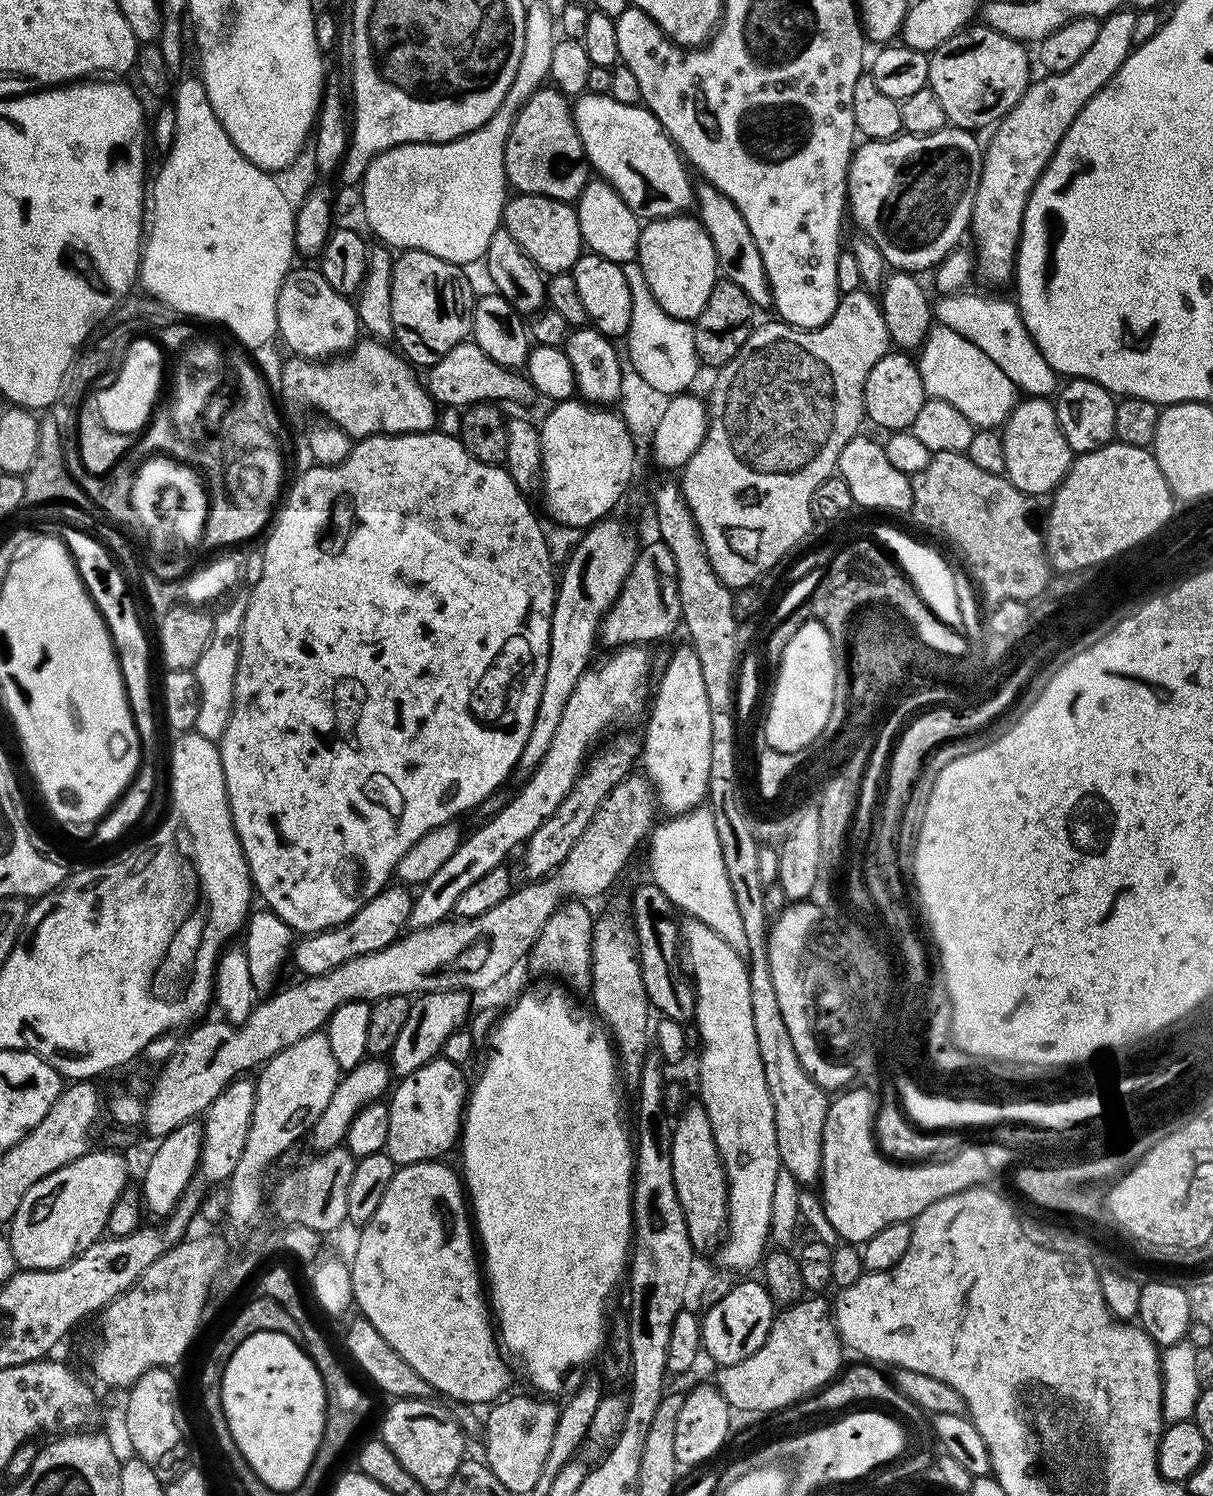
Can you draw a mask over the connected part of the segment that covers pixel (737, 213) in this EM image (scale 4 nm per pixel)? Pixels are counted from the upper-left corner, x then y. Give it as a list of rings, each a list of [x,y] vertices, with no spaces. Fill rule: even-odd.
[[[700,182],[694,188],[694,212],[700,225],[706,230],[710,242],[714,242],[714,254],[719,275],[723,279],[734,282],[746,293],[746,298],[757,309],[772,308],[772,291],[766,278],[766,266],[762,266],[762,254],[758,254],[758,242],[754,242],[754,234],[750,226],[746,226],[746,218],[742,218],[742,210],[722,194],[714,185]]]

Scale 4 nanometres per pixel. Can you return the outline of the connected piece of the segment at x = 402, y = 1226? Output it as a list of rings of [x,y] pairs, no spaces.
[[[423,1160],[397,1167],[390,1187],[374,1210],[374,1218],[359,1229],[356,1253],[350,1259],[353,1298],[359,1315],[368,1320],[418,1370],[437,1393],[469,1406],[491,1405],[508,1391],[508,1372],[500,1361],[501,1349],[490,1315],[489,1297],[482,1283],[482,1264],[474,1239],[474,1221],[462,1176],[440,1160]]]

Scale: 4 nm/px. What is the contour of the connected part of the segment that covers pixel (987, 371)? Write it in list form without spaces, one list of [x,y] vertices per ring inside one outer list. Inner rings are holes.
[[[941,326],[932,327],[918,349],[918,363],[925,393],[931,398],[950,403],[977,429],[999,429],[1008,415],[1016,409],[1016,384],[985,351],[954,330]]]

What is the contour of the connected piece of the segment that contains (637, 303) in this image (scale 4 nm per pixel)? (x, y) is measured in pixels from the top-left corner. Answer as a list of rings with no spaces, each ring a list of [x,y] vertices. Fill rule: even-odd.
[[[639,262],[625,264],[623,269],[632,295],[626,356],[632,360],[634,370],[663,394],[673,397],[687,393],[691,389],[688,387],[696,380],[696,371],[701,371],[702,368],[694,346],[693,325],[687,320],[679,320],[666,314],[666,310],[658,306],[654,294],[650,294],[646,286],[646,278]]]

